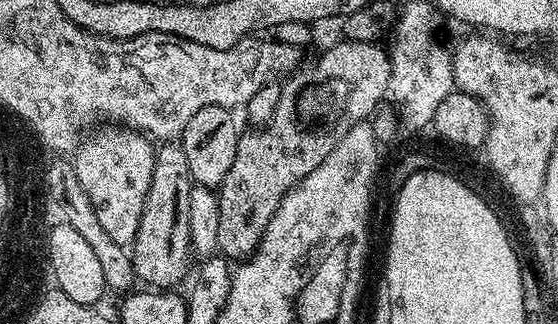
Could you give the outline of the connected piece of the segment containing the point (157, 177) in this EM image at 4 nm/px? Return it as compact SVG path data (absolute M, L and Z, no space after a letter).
M178 140L162 142L156 150L155 170L152 173L147 201L137 236L131 249L136 276L157 289L178 286L192 260L190 245L190 189L193 186L188 168L187 153Z

